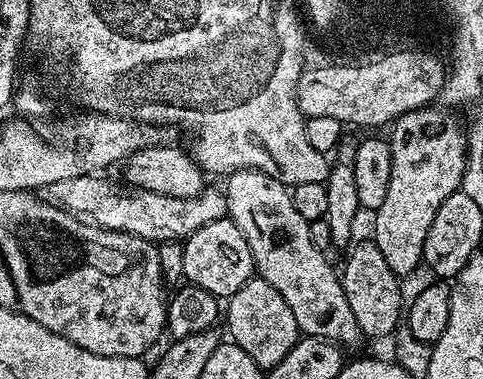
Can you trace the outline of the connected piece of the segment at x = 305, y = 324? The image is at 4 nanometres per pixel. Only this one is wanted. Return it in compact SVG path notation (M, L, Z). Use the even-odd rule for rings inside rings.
M238 169L234 173L227 174L225 185L222 185L222 192L228 199L227 216L246 235L246 243L250 247L250 255L256 264L255 272L294 311L294 320L298 322L301 334L306 337L321 337L341 347L356 349L360 341L365 340L364 332L358 327L358 319L354 319L354 311L350 311L350 303L346 303L346 291L343 280L332 270L332 265L327 261L325 250L319 249L311 237L309 221L302 219L294 208L291 188L283 185L278 179L266 175L257 169Z

